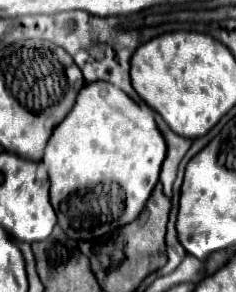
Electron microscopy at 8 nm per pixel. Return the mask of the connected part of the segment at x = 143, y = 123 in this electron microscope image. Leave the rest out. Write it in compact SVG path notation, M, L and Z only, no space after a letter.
M85 83L71 113L67 113L65 121L51 133L43 157L51 181L51 205L57 213L59 227L69 237L81 241L101 237L115 227L135 221L159 179L163 159L165 141L149 109L137 105L111 83Z

